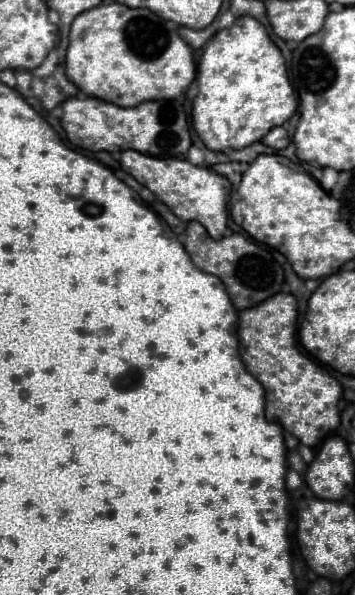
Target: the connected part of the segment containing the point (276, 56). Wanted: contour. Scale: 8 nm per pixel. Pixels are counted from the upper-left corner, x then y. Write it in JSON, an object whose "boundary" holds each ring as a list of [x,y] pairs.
{"boundary":[[[240,16],[232,28],[220,30],[206,44],[206,50],[202,52],[202,58],[198,62],[198,96],[194,98],[192,106],[192,126],[206,148],[214,152],[222,152],[226,148],[246,148],[262,140],[274,126],[284,124],[298,108],[298,98],[286,76],[288,74],[282,52],[268,38],[266,28],[256,18]]]}

